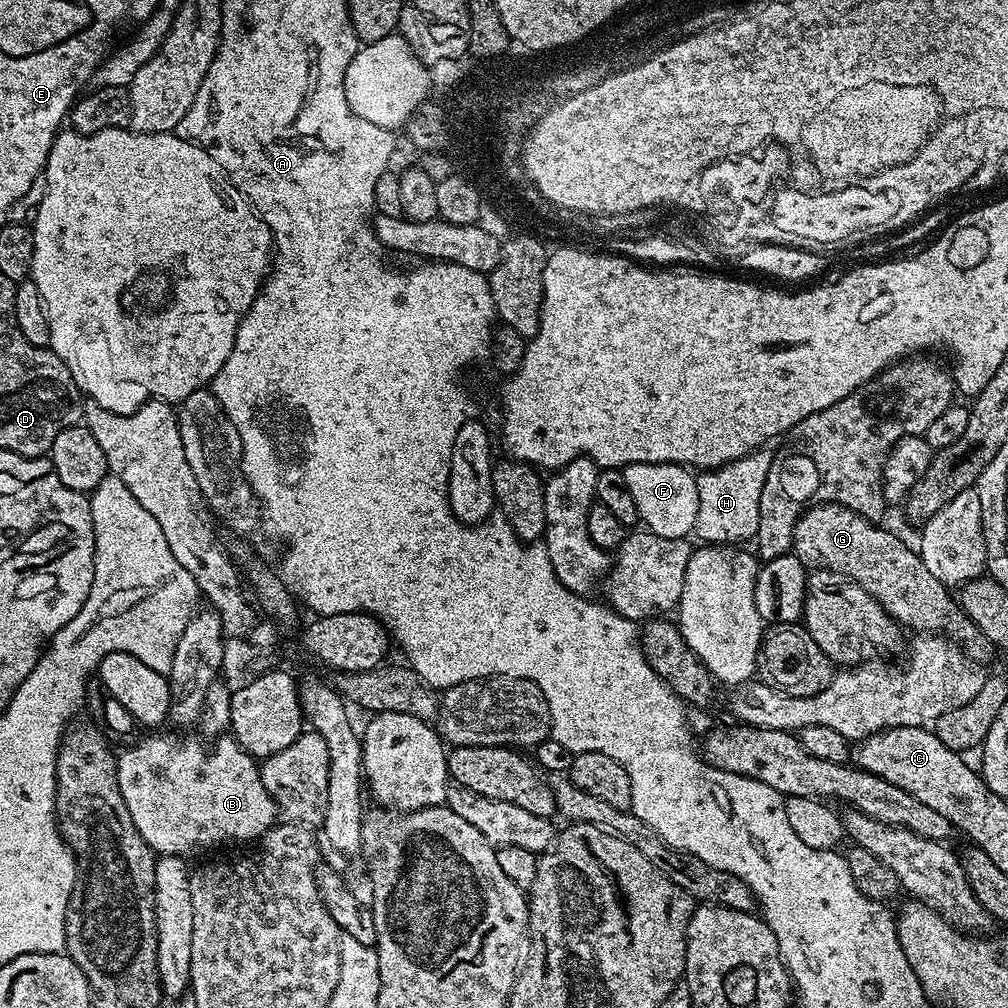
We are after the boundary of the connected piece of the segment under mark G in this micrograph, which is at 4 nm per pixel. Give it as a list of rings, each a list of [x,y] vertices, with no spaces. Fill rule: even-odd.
[[[813,504],[796,524],[792,552],[809,565],[837,572],[862,586],[862,590],[873,596],[905,629],[945,637],[959,645],[969,657],[979,657],[979,652],[989,647],[988,640],[961,610],[957,597],[948,593],[951,592],[949,585],[938,582],[934,574],[926,570],[926,562],[922,562],[915,547],[907,548],[894,533],[880,527],[884,526],[877,526],[841,504]]]

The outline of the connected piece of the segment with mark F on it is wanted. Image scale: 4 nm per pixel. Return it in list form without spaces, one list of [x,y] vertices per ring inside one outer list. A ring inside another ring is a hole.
[[[632,463],[621,469],[627,489],[634,498],[637,517],[645,529],[671,540],[689,537],[698,513],[698,486],[695,475],[685,466],[674,463]]]

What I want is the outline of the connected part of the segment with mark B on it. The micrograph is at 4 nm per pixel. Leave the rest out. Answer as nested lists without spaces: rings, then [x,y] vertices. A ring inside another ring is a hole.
[[[148,734],[145,740],[138,741],[133,748],[128,748],[124,753],[119,753],[116,756],[116,777],[118,778],[118,790],[126,802],[126,810],[130,810],[130,818],[134,822],[138,834],[142,834],[142,838],[151,846],[153,852],[160,856],[187,857],[188,852],[194,851],[195,848],[216,848],[219,844],[232,844],[235,840],[252,840],[251,842],[256,842],[269,828],[277,823],[278,809],[266,788],[262,786],[260,764],[246,750],[242,750],[240,743],[232,739],[231,735],[225,734],[219,737],[213,743],[216,745],[213,746],[212,752],[207,752],[196,740],[188,740],[183,744],[176,736],[152,735],[156,734]]]

